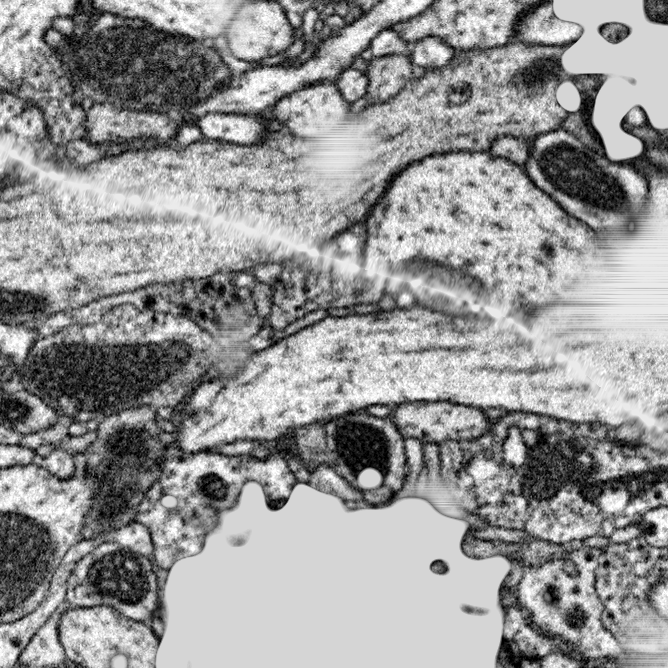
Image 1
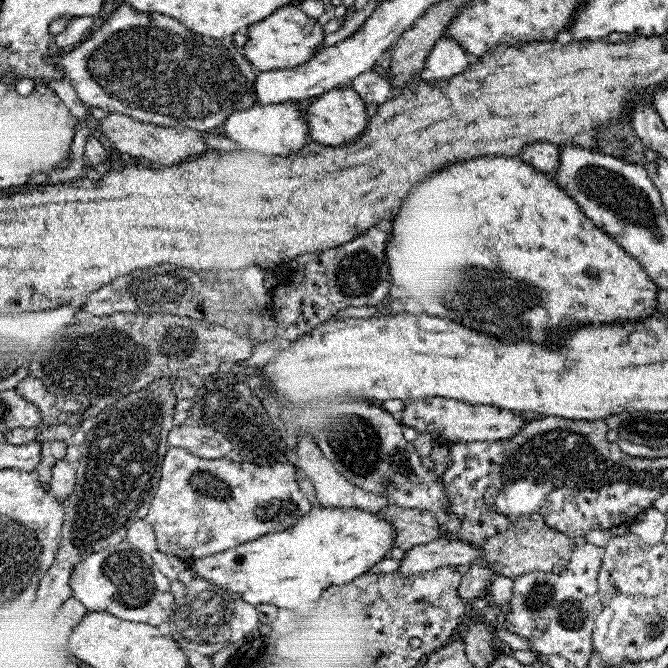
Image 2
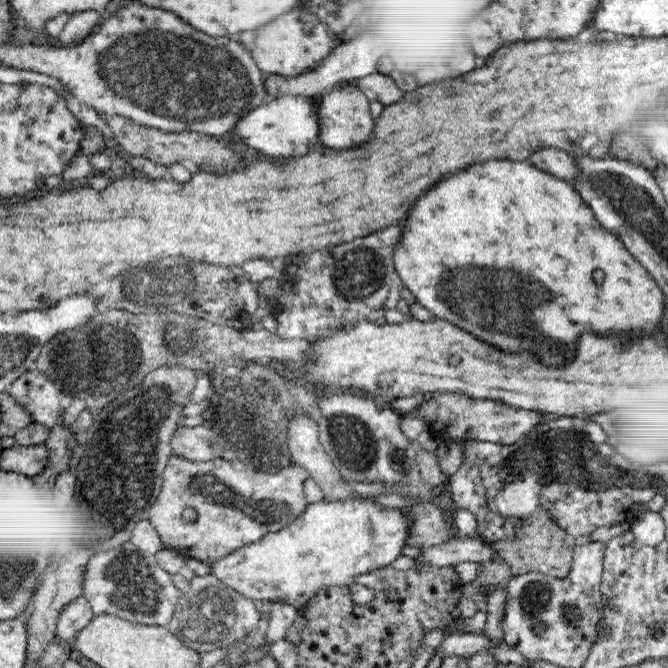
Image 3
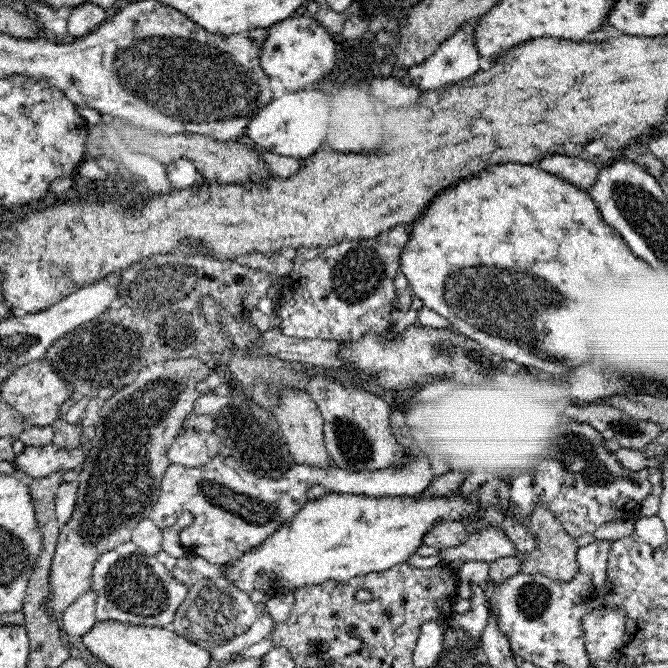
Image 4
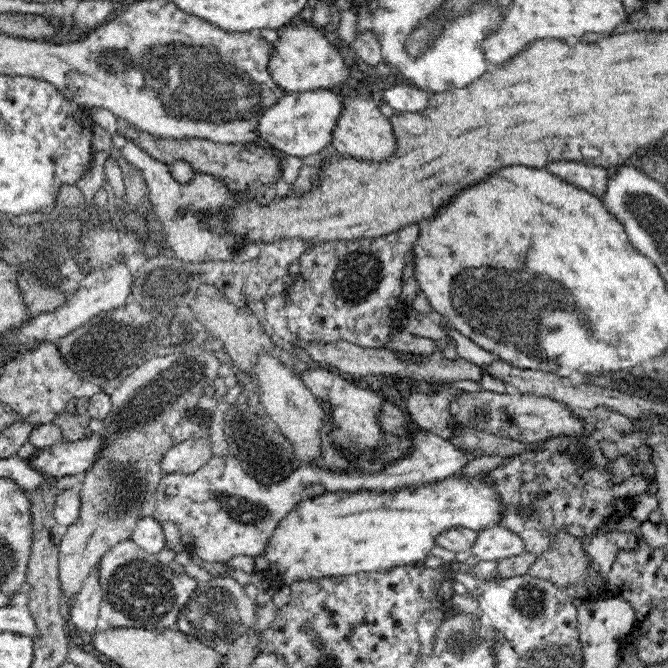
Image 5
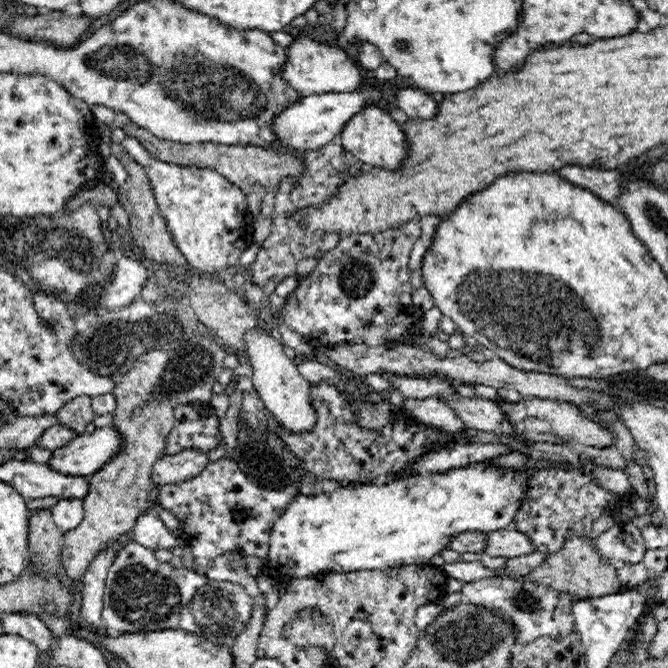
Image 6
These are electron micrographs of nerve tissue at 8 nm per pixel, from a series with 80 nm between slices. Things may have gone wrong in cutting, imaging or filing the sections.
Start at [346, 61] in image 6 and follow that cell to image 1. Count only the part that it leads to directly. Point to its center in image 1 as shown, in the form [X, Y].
[260, 30]

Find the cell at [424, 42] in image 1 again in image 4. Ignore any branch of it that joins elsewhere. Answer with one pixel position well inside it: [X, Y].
[457, 60]

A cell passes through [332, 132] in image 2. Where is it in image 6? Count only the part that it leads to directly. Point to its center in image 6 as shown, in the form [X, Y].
[373, 137]

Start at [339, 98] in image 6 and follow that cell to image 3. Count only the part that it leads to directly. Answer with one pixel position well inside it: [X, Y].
[287, 127]

